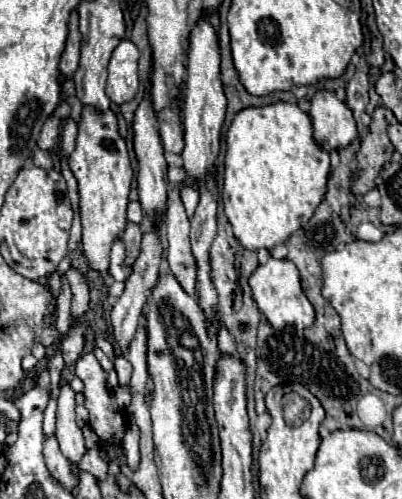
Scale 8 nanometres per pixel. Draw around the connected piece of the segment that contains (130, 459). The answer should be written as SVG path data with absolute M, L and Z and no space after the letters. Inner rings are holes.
M131 423L127 429L127 435L125 435L125 453L127 453L127 465L133 471L139 465L139 437L141 437L139 427L135 423Z

